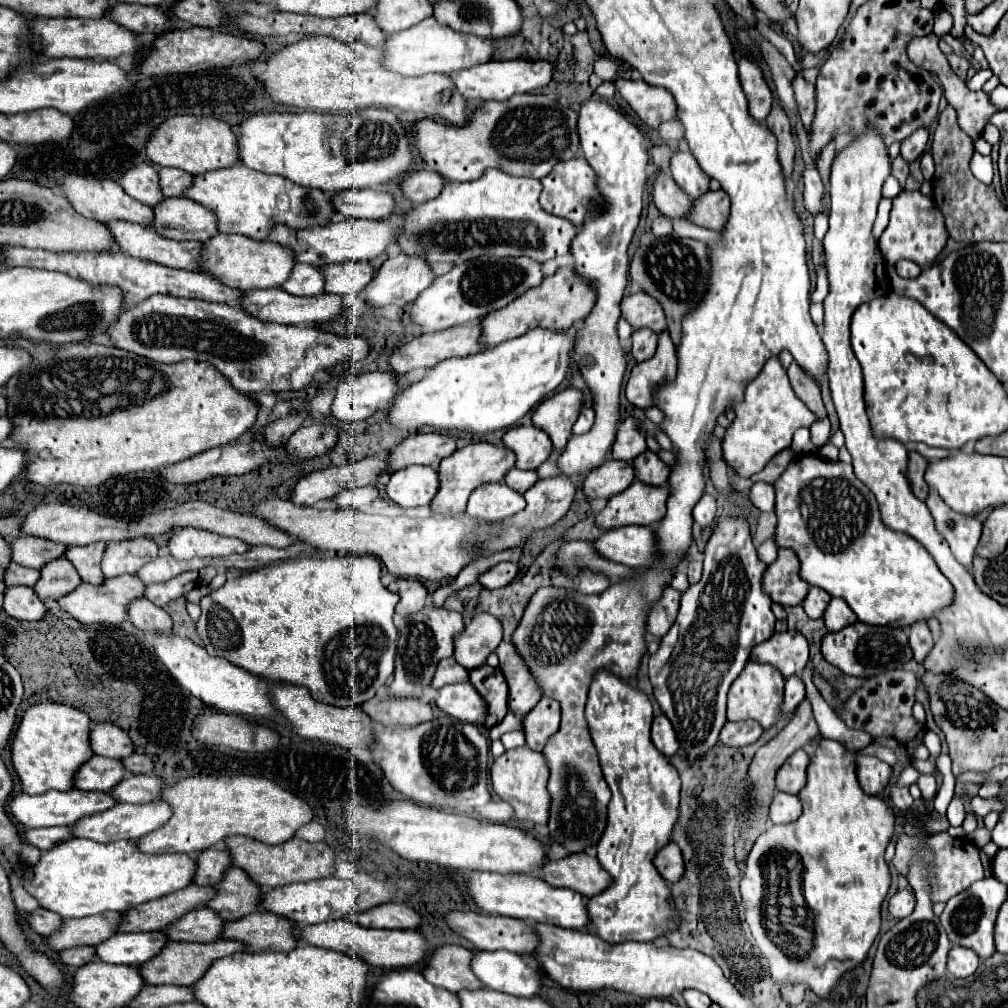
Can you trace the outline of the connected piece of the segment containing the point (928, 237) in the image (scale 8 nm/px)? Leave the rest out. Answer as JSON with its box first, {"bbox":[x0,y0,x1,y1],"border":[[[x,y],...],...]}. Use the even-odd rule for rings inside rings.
{"bbox":[879,189,947,267],"border":[[[905,189],[893,199],[889,225],[879,239],[879,249],[881,249],[887,265],[895,265],[899,259],[909,259],[909,261],[915,261],[919,267],[925,267],[925,265],[931,265],[937,259],[937,255],[941,253],[941,249],[945,247],[947,229],[945,229],[941,217],[937,215],[933,223],[923,223],[919,219],[919,211],[935,211],[933,201],[925,195],[921,195],[921,191]]]}

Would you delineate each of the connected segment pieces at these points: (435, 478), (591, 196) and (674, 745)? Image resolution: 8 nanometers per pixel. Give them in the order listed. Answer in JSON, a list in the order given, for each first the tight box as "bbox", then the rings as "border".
[{"bbox":[385,465,439,509],"border":[[[409,465],[391,475],[385,491],[391,501],[405,509],[429,505],[439,491],[439,473],[425,465]]]},{"bbox":[539,157,607,227],"border":[[[583,157],[557,163],[557,167],[553,167],[553,173],[547,175],[545,179],[541,179],[541,183],[543,183],[543,191],[541,191],[539,201],[547,213],[565,217],[571,223],[575,223],[577,227],[581,227],[585,223],[585,219],[605,213],[607,203],[597,187],[597,175]]]},{"bbox":[651,715,679,757],"border":[[[659,715],[659,717],[653,719],[651,739],[653,739],[653,745],[655,745],[665,757],[675,755],[677,749],[679,749],[675,731],[673,731],[673,727],[671,727],[671,721],[669,721],[665,715]]]}]

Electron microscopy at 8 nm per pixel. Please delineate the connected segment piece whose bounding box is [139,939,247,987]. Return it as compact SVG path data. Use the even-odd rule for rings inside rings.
M221 939L215 943L185 943L185 941L171 941L157 957L149 959L147 963L143 963L141 975L145 975L145 983L149 985L185 985L191 987L195 985L205 971L209 969L209 965L221 957L227 957L229 953L237 953L237 951L245 951L247 945L233 941L233 939Z

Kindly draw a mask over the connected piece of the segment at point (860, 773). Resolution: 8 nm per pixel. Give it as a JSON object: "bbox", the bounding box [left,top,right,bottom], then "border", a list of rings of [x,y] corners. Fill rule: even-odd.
{"bbox":[853,751,891,795],"border":[[[853,751],[855,755],[855,767],[857,767],[857,779],[861,789],[867,795],[879,795],[887,783],[889,783],[889,775],[891,775],[891,767],[871,755],[863,755],[859,751]]]}

